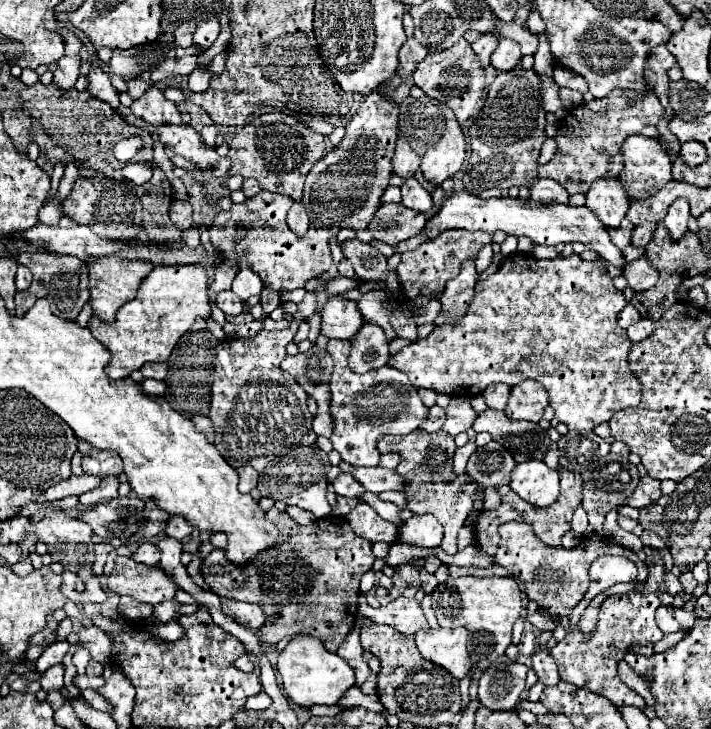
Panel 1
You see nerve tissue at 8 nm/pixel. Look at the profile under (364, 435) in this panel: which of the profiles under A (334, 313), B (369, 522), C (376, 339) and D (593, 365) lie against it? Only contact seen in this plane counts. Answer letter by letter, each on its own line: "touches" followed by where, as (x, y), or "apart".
A: touches (338, 339)
B: apart
C: touches (356, 371)
D: touches (399, 370)

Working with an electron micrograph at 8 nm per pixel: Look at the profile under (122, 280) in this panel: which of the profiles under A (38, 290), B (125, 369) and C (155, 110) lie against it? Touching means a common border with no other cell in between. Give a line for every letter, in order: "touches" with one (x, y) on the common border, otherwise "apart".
A: touches (87, 282)
B: touches (124, 303)
C: apart

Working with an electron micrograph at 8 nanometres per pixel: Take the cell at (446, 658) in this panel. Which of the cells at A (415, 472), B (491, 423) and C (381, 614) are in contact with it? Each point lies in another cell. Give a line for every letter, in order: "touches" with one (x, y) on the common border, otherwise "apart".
A: apart
B: apart
C: touches (420, 629)

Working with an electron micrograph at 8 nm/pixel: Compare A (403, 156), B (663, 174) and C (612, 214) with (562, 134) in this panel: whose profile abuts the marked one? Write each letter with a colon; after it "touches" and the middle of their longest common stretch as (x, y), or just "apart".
A: apart
B: touches (622, 149)
C: touches (599, 178)

